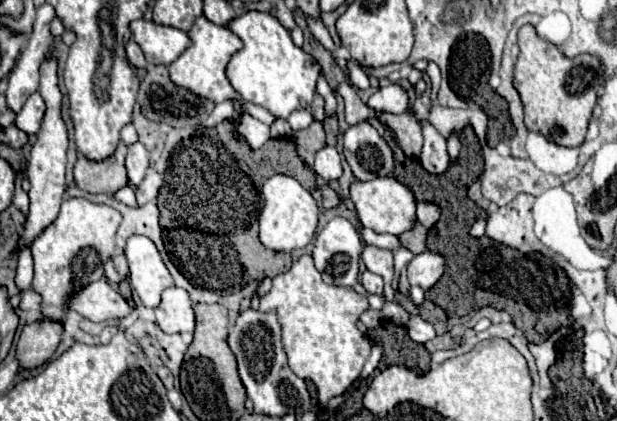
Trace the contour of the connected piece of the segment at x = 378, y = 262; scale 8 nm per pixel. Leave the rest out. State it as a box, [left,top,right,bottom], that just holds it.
[362,245,394,301]

